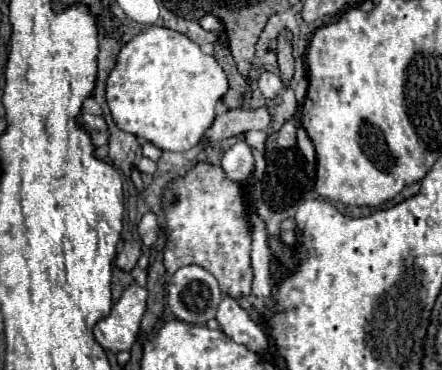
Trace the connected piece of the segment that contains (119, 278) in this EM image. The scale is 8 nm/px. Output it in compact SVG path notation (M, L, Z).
M114 268L114 274L112 274L112 298L114 298L114 302L116 302L116 300L122 296L122 292L124 292L128 286L132 286L132 284L134 284L134 278L132 278L128 272Z

